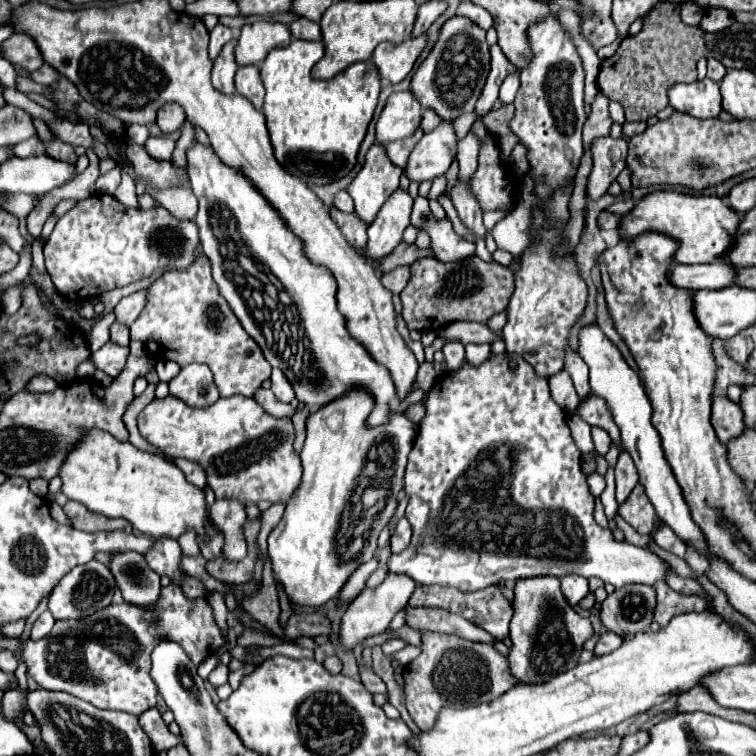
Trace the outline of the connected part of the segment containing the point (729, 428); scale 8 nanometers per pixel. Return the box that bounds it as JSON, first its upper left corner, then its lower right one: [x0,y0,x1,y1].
[712,396,744,444]

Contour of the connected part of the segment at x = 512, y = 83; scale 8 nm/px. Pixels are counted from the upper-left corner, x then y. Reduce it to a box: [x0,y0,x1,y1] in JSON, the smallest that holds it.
[499,72,520,104]

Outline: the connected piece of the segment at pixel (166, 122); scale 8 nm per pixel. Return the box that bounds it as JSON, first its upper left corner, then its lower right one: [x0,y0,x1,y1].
[156,104,186,134]

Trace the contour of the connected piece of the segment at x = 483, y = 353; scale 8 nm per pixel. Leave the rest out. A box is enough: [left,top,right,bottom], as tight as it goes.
[466,344,490,366]

